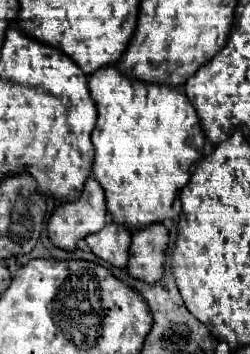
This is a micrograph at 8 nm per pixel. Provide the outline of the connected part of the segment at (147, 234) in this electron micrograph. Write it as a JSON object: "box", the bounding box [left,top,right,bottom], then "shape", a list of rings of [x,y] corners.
{"box":[128,222,168,282],"shape":[[[162,222],[148,224],[146,228],[132,232],[128,274],[144,280],[156,282],[164,268],[164,250],[168,244],[168,232]]]}

